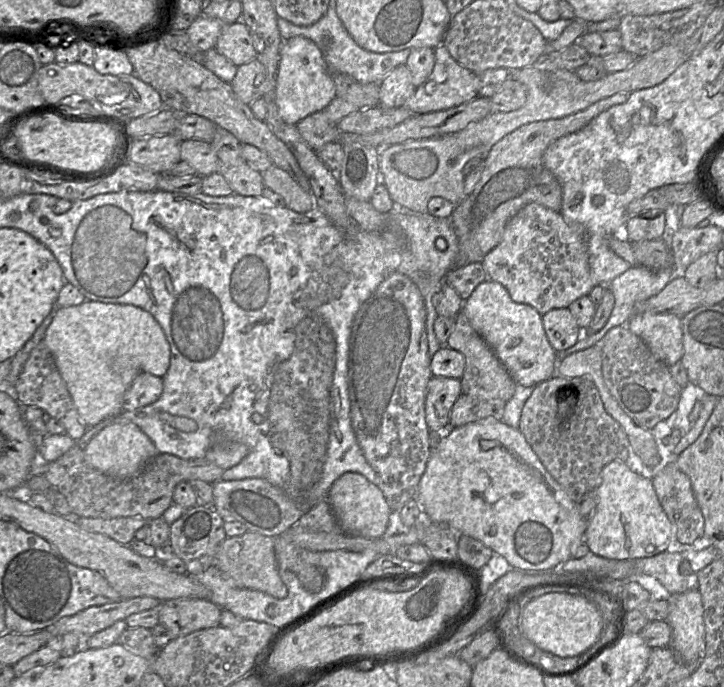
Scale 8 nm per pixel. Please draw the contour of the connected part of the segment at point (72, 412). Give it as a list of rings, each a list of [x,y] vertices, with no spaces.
[[[43,340],[31,351],[15,387],[23,406],[37,406],[49,413],[52,418],[63,424],[65,433],[74,441],[79,441],[85,434],[88,427],[81,421],[77,408],[55,364],[53,355]]]

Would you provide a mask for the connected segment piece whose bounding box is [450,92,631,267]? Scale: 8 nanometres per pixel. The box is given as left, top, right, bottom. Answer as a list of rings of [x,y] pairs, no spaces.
[[[618,92],[595,102],[582,111],[559,119],[522,125],[495,143],[483,160],[484,169],[473,191],[455,205],[450,216],[459,245],[455,267],[481,262],[485,254],[501,241],[510,219],[525,205],[534,202],[554,211],[560,211],[562,187],[557,178],[543,164],[542,157],[545,150],[557,139],[585,127],[601,112],[626,102],[630,93]]]

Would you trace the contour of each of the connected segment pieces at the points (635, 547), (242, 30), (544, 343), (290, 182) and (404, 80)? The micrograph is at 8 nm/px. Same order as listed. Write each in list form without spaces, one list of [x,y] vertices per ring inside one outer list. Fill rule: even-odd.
[[[614,460],[602,469],[595,494],[597,505],[592,515],[587,518],[584,533],[584,540],[590,551],[610,560],[635,560],[667,551],[674,539],[674,528],[658,500],[652,480],[633,472],[625,461]]]
[[[240,20],[225,25],[214,49],[237,67],[256,58],[249,29]]]
[[[486,279],[478,284],[463,301],[462,311],[516,383],[536,386],[554,375],[556,351],[546,336],[542,314],[528,304],[514,302],[501,283]]]
[[[271,165],[261,174],[265,187],[280,194],[288,208],[306,213],[316,207],[313,193],[303,189],[288,172]]]
[[[405,64],[393,69],[380,83],[379,104],[386,108],[400,108],[414,94],[416,87]]]

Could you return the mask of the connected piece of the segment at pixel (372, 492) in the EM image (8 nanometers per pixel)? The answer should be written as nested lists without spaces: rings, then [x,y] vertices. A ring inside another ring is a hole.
[[[346,472],[341,475],[330,488],[327,499],[342,532],[376,539],[386,531],[391,509],[382,491],[362,474]]]

